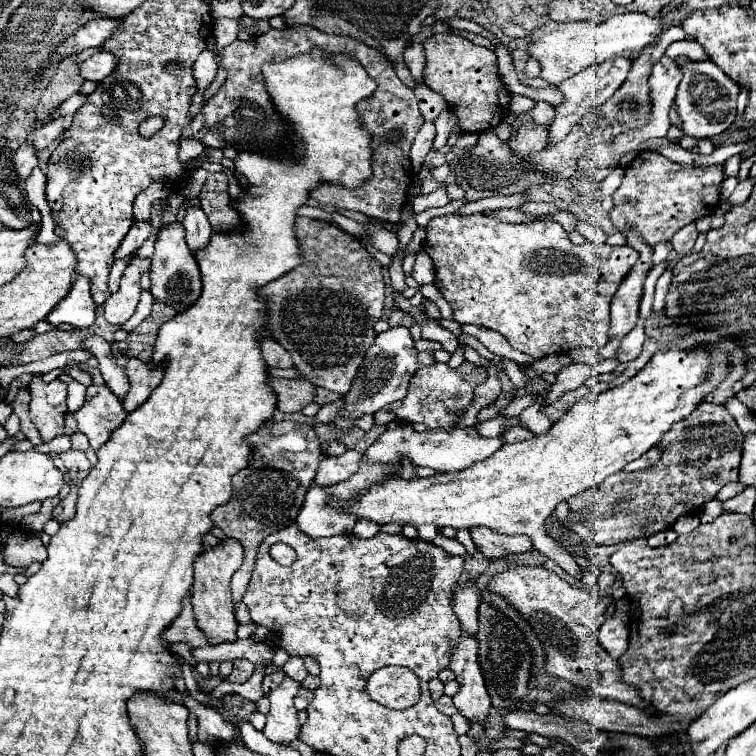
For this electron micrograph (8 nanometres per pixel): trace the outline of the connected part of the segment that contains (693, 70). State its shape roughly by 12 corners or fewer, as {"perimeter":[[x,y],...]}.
{"perimeter":[[676,59],[682,133],[726,131],[730,79],[712,61]]}

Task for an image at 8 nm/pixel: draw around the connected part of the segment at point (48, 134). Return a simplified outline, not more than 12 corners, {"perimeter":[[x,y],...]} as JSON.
{"perimeter":[[62,117],[36,127],[28,143],[42,151],[62,137]]}

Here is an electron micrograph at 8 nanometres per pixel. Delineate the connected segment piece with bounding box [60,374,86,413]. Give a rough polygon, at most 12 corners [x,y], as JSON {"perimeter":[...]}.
{"perimeter":[[61,375],[68,389],[68,411],[76,413],[85,401],[86,387]]}

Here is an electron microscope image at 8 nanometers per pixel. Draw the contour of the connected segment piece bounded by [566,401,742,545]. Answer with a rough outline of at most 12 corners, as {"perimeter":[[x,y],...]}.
{"perimeter":[[696,405],[656,465],[566,501],[592,543],[668,529],[738,479],[742,431]]}

